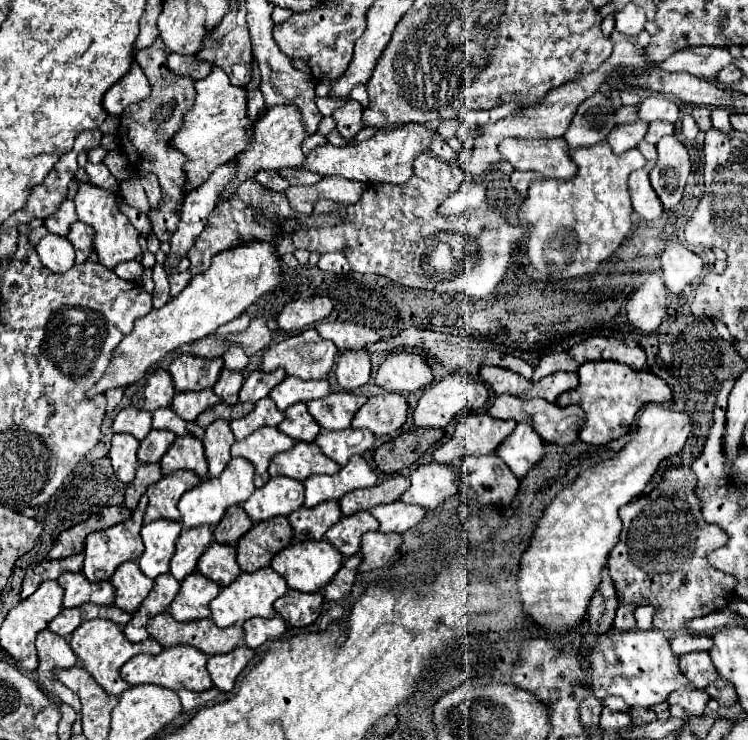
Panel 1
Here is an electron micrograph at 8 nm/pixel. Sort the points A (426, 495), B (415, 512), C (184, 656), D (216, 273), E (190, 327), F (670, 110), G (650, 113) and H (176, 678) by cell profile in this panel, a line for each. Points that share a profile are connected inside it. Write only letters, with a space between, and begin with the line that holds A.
A
B
C H
D E
F G

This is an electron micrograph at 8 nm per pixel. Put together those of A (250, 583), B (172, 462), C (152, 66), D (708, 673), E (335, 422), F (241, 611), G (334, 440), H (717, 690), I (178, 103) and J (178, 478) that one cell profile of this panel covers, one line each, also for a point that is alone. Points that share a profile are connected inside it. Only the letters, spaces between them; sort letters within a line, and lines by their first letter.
A F
B
C I
D
E
G
H
J

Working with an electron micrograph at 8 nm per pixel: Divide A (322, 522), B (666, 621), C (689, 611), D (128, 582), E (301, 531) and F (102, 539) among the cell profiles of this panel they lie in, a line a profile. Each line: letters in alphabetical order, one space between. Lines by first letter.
A E
B C
D
F

